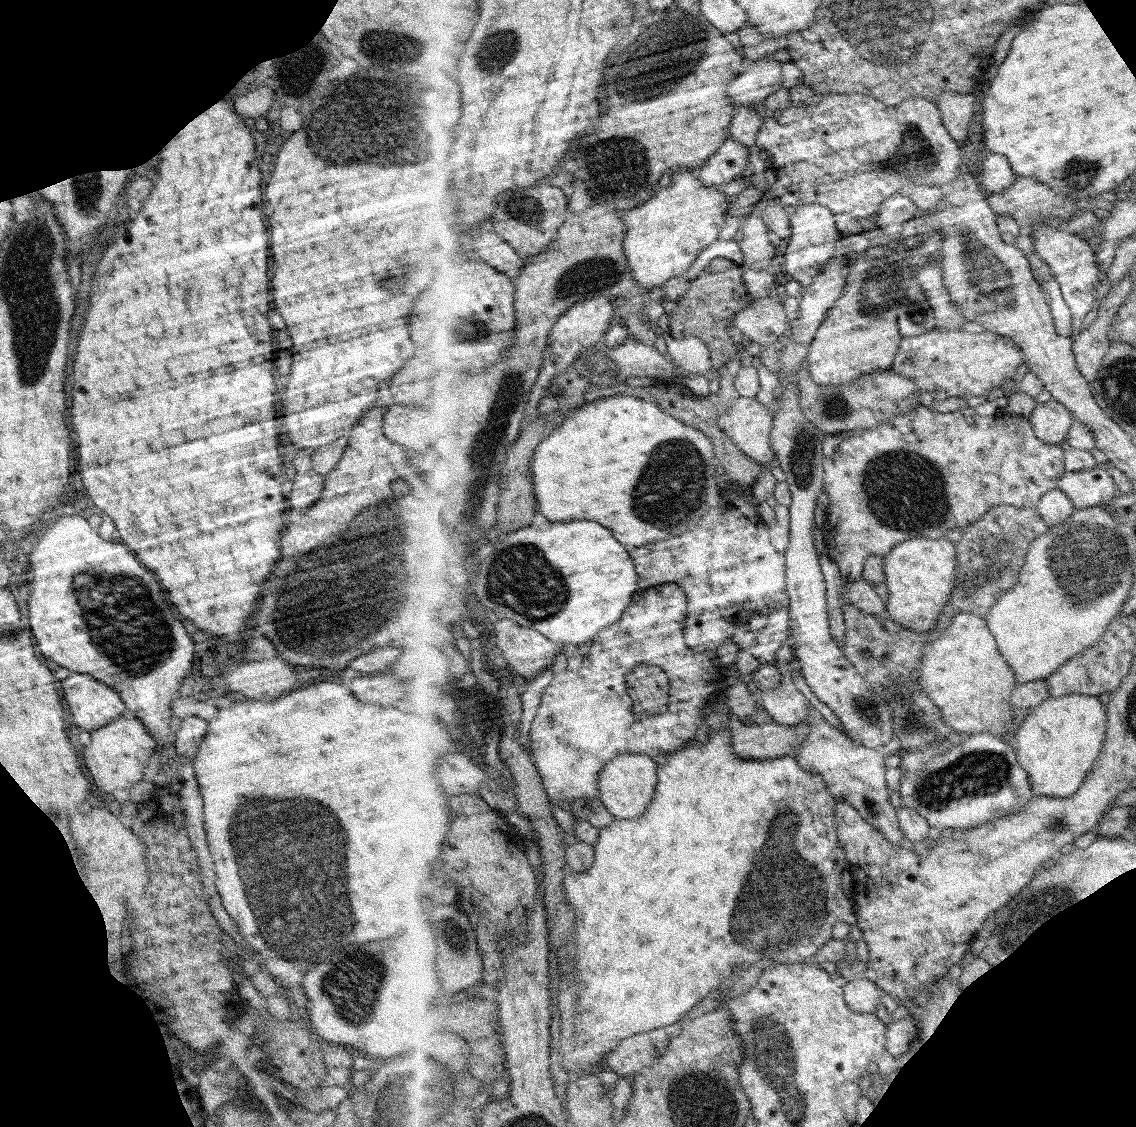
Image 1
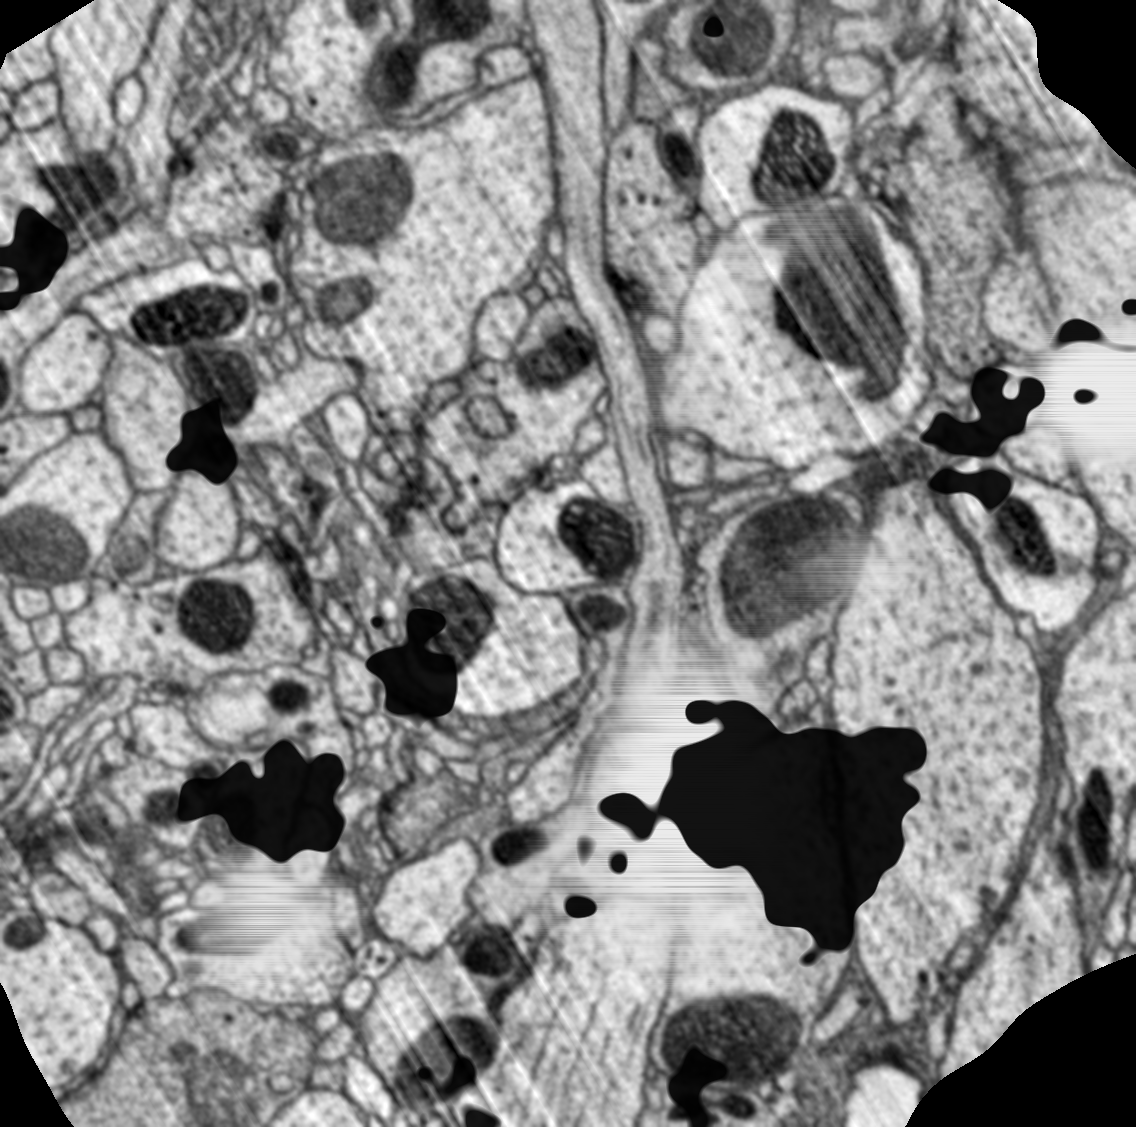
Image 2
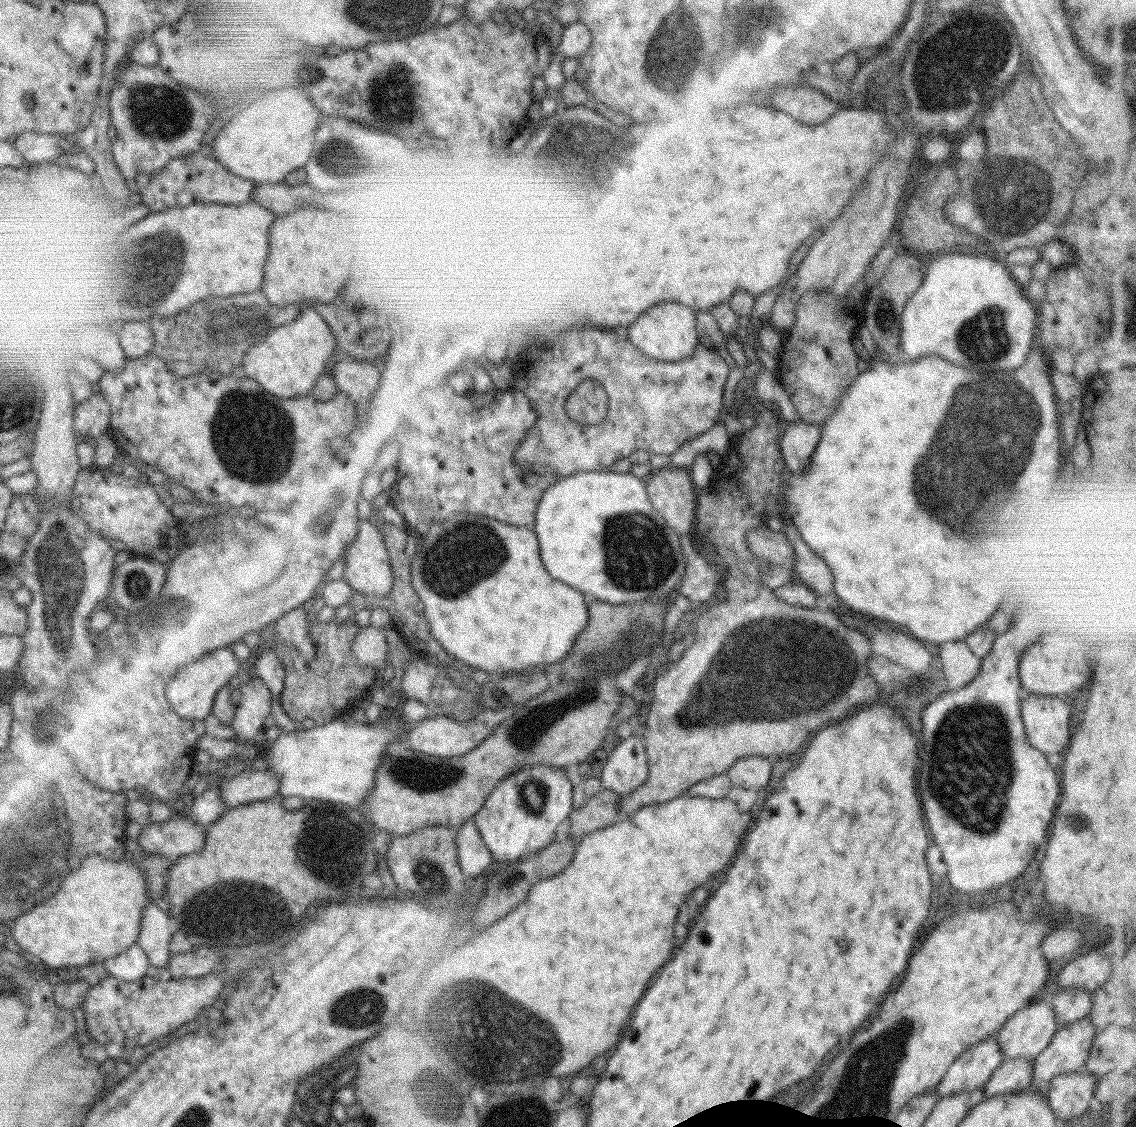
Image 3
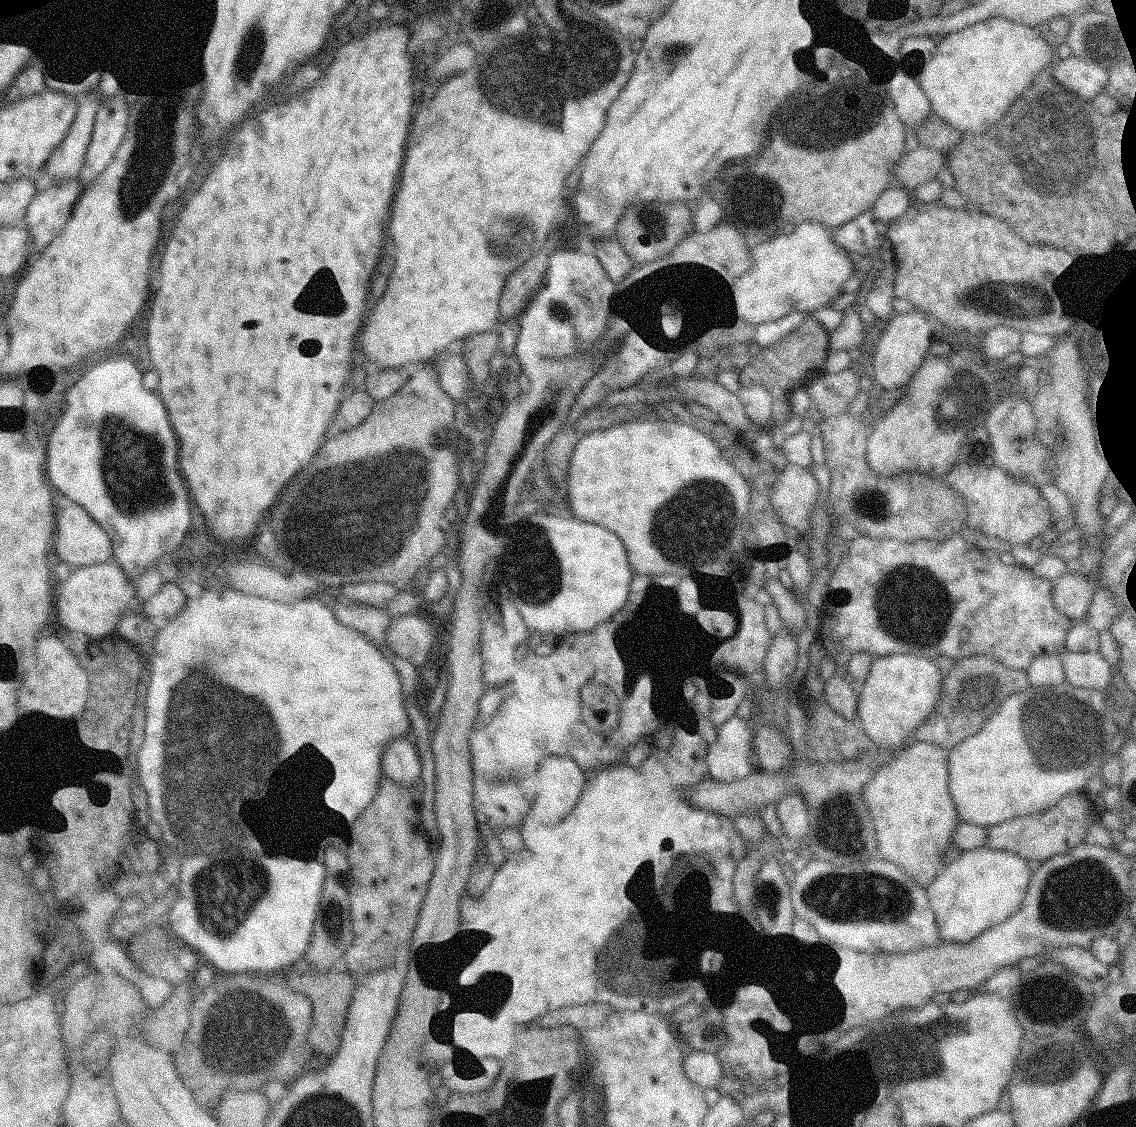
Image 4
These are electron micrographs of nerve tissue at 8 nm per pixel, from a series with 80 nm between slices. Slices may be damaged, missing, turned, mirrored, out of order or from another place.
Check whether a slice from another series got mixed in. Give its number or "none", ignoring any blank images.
none

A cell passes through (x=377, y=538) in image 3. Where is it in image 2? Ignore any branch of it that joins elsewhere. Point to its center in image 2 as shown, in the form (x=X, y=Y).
(x=354, y=680)

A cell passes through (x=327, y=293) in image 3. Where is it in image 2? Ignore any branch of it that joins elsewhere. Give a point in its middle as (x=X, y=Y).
(x=149, y=419)

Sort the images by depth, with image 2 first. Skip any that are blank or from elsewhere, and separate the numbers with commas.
2, 4, 1, 3

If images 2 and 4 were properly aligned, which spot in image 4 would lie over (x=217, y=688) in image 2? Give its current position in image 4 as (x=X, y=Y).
(x=941, y=536)

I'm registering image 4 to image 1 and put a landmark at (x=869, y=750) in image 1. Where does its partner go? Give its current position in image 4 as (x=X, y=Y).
(x=783, y=837)

